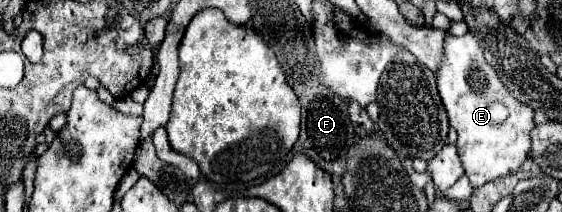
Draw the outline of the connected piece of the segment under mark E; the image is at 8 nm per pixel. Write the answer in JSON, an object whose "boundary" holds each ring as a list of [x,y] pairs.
{"boundary":[[[474,34],[446,36],[444,60],[436,74],[436,84],[450,126],[458,132],[458,154],[472,188],[480,188],[500,176],[518,172],[530,152],[530,132],[534,128],[534,110],[516,100],[500,82],[496,70],[486,64],[482,46]]]}

